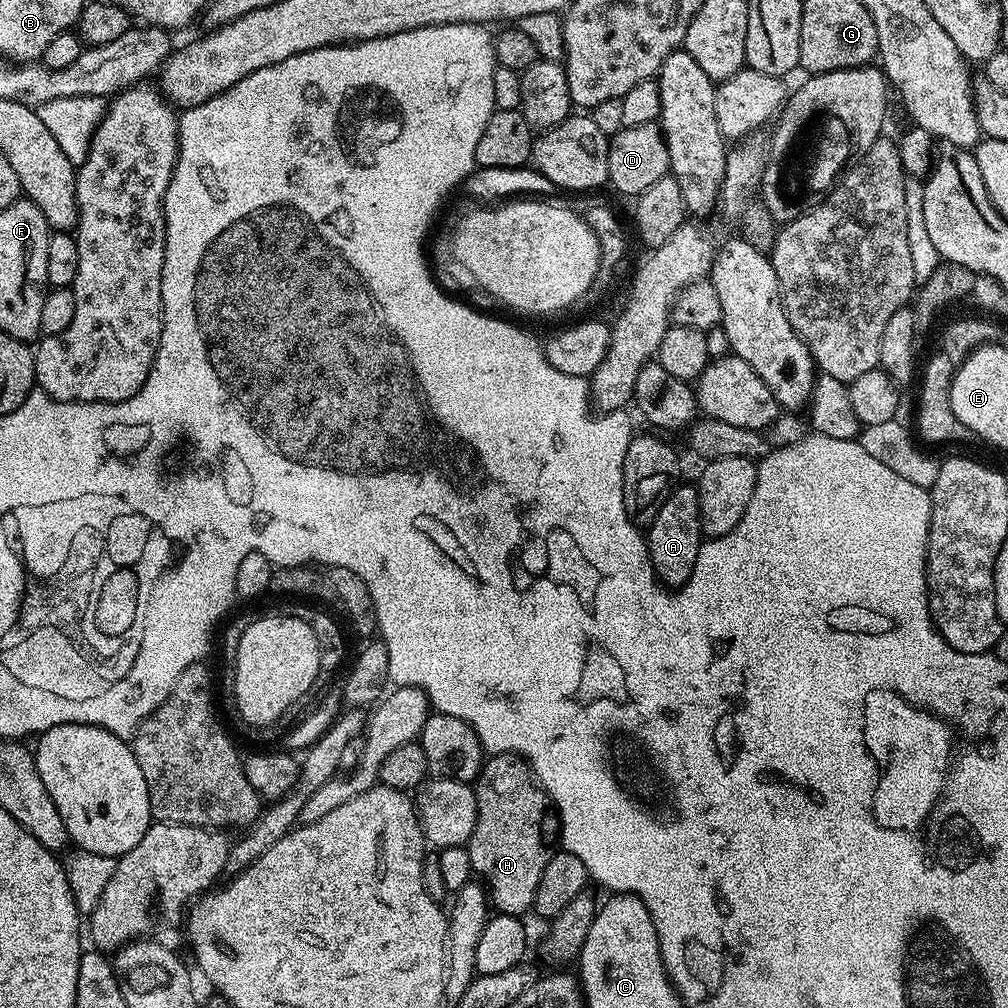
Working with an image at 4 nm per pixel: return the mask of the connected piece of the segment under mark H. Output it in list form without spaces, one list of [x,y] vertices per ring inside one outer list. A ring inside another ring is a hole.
[[[513,752],[489,755],[474,781],[474,791],[476,829],[466,845],[472,871],[482,881],[491,907],[497,913],[523,917],[524,911],[536,903],[542,870],[546,870],[546,862],[550,862],[558,840],[554,805],[547,792],[536,783],[528,761]]]

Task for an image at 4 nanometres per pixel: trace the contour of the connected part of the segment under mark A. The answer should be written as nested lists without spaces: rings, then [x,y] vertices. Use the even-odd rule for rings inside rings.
[[[681,483],[662,502],[662,510],[658,510],[658,518],[647,525],[646,539],[648,541],[648,557],[656,572],[656,579],[661,584],[675,590],[685,584],[698,562],[698,550],[702,543],[700,527],[700,503],[693,485]]]

